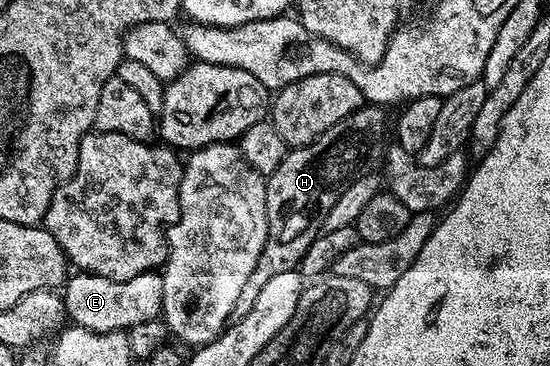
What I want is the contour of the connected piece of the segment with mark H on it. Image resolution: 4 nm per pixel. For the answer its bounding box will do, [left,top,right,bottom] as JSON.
[237,105,385,316]

